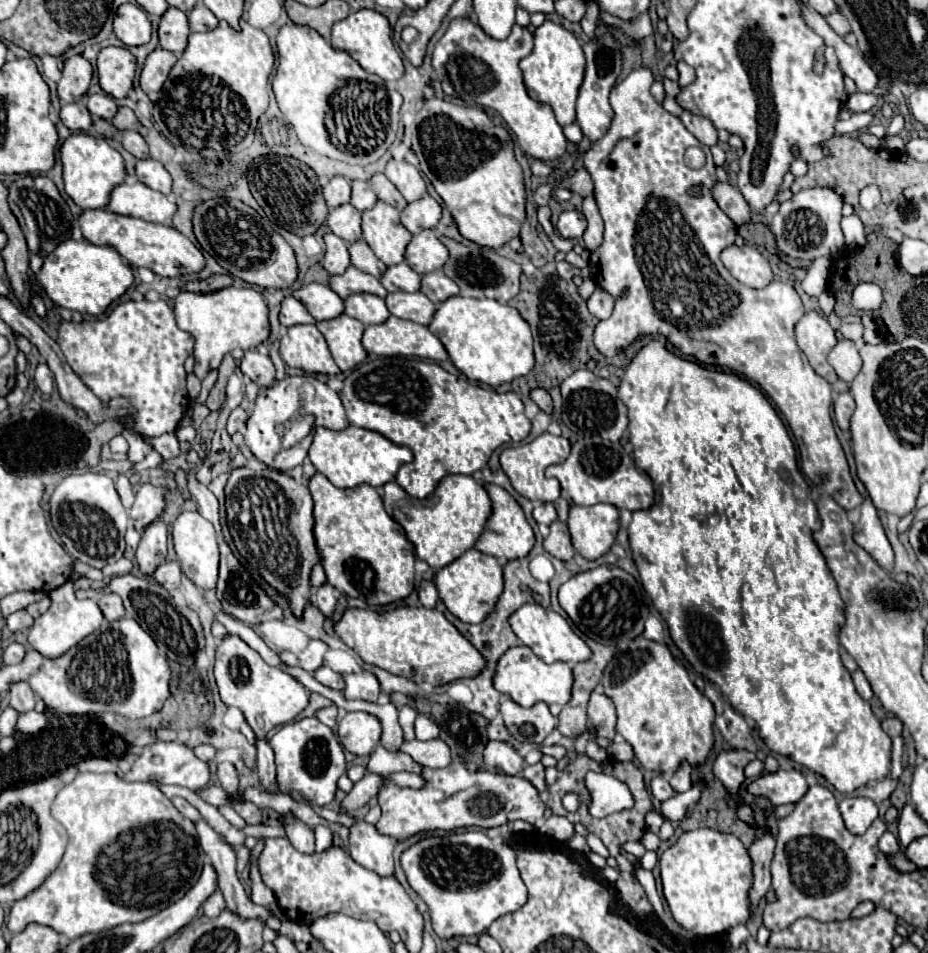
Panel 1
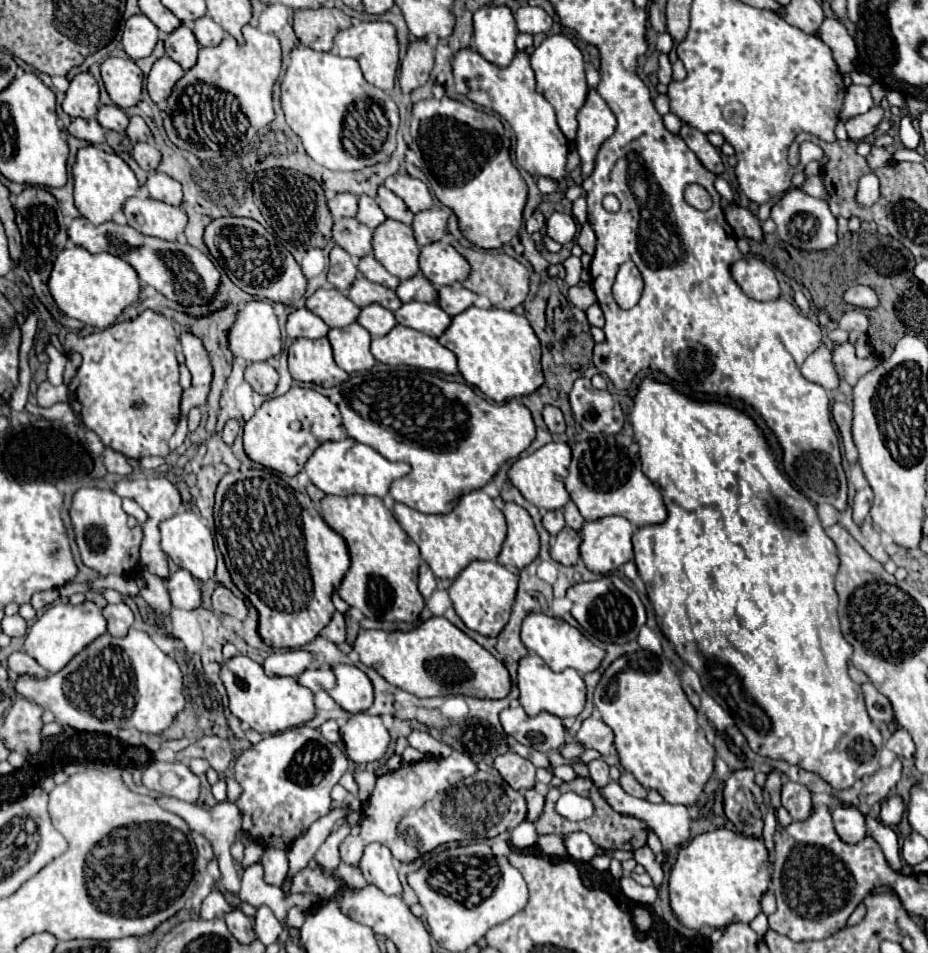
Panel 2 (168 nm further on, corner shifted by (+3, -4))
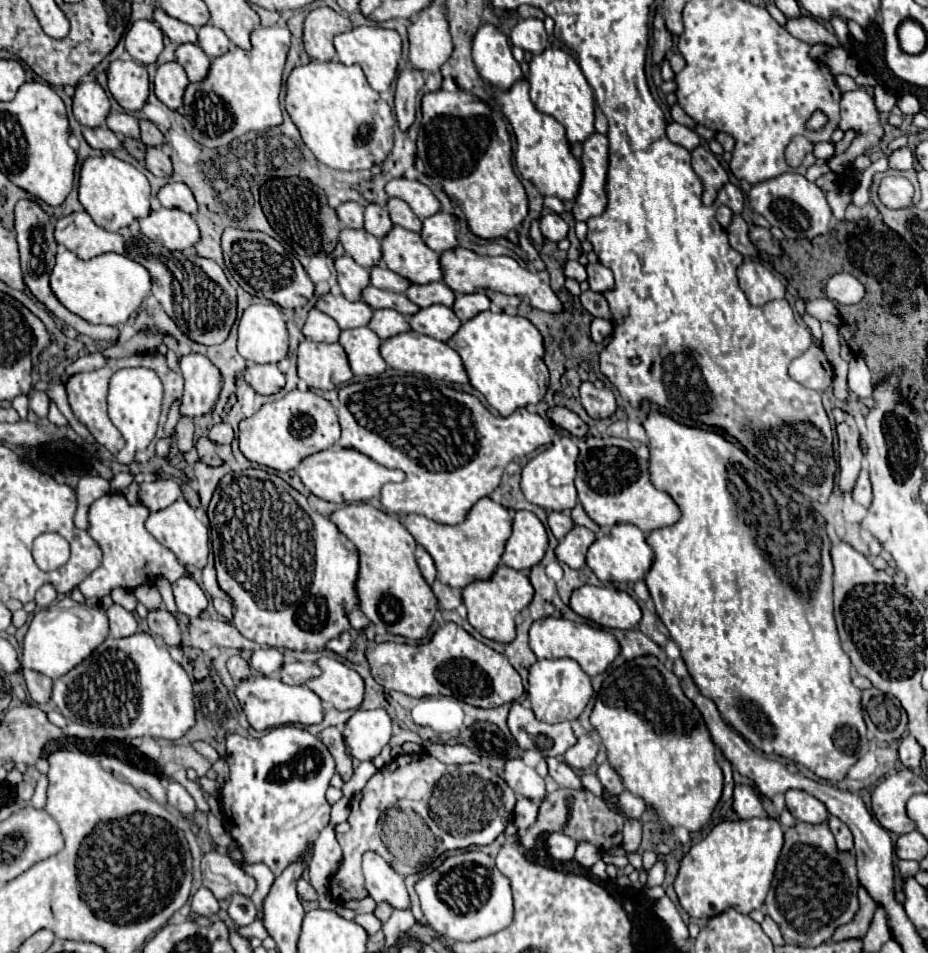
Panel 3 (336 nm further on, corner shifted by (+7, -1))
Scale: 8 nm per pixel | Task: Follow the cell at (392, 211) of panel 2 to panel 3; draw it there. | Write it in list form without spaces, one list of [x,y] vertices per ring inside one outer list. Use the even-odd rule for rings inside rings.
[[[390,199],[388,205],[386,205],[388,213],[390,213],[390,219],[394,225],[400,225],[408,231],[414,231],[414,233],[420,233],[422,229],[422,221],[412,213],[412,209],[402,201],[402,199]]]

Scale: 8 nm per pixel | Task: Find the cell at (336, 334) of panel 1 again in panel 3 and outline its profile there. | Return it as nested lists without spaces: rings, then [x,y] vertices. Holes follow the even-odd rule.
[[[368,327],[342,331],[340,345],[346,349],[354,375],[382,375],[388,369],[386,361],[380,357],[380,337]]]

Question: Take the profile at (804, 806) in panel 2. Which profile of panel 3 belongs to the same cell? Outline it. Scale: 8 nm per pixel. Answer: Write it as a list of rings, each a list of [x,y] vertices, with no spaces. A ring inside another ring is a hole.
[[[790,789],[786,793],[786,807],[788,811],[804,823],[826,823],[828,821],[828,809],[822,801],[812,797],[810,793],[804,793],[800,789]]]

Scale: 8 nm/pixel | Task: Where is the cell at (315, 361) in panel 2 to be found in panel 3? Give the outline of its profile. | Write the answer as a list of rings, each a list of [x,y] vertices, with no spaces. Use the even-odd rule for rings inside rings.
[[[302,341],[298,347],[298,375],[312,389],[336,389],[346,385],[354,373],[340,343]]]

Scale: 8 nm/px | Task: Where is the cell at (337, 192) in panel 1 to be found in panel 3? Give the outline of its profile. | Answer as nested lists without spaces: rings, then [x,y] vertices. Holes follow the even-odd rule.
[[[348,201],[348,203],[342,203],[338,209],[338,219],[342,221],[344,227],[350,227],[350,229],[362,229],[364,227],[364,207],[354,203],[354,201]]]

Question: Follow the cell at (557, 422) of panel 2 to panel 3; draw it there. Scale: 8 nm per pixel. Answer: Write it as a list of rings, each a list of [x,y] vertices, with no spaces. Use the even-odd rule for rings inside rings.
[[[554,407],[548,411],[548,417],[554,425],[566,429],[570,435],[574,437],[584,437],[588,433],[588,425],[570,409],[564,409],[564,407]]]

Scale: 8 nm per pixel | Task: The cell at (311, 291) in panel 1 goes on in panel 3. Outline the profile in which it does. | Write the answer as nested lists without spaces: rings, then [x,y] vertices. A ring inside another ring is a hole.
[[[326,295],[316,305],[322,313],[330,315],[340,329],[354,329],[368,325],[374,309],[364,301],[348,301],[344,295]]]

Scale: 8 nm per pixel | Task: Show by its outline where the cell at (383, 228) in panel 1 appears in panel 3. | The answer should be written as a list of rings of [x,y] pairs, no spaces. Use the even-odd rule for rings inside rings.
[[[398,225],[382,239],[382,261],[390,271],[400,273],[412,283],[428,285],[444,277],[440,255],[432,251],[418,233]]]

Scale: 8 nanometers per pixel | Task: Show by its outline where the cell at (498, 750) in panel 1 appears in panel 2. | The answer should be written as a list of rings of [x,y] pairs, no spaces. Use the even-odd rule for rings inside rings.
[[[514,752],[496,756],[494,768],[514,790],[528,790],[536,784],[536,766]]]

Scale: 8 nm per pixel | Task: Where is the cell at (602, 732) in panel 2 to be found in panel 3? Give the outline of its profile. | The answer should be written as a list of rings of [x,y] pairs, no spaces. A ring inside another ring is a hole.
[[[586,735],[580,737],[578,743],[564,753],[564,761],[566,765],[572,765],[572,769],[576,771],[584,771],[594,763],[596,753],[598,753],[598,741],[592,735]]]

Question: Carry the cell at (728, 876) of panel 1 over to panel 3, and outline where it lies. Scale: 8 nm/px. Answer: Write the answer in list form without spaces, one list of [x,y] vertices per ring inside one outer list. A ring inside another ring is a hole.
[[[752,817],[718,823],[680,863],[680,871],[674,881],[680,905],[696,919],[720,915],[728,907],[734,907],[740,913],[760,909],[770,889],[782,845],[784,829],[778,819]]]

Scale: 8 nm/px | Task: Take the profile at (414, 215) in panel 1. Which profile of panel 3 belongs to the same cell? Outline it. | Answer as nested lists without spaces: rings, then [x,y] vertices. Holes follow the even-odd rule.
[[[438,211],[436,215],[424,219],[424,229],[420,235],[422,235],[422,241],[436,253],[452,251],[458,247],[456,219],[444,211]]]

